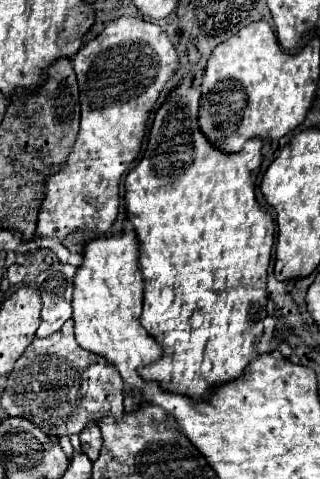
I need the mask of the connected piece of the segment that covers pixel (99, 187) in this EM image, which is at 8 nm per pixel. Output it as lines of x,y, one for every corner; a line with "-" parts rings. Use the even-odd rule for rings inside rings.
133,16
115,18
97,38
93,38
87,46
83,46
77,52
77,56
73,58
73,68
79,82
81,128
67,162
59,170
53,170
49,178
45,178
45,198
39,208
35,240
63,240
77,230
103,234
113,226
119,212
121,174
137,158
149,112
155,106
155,100
163,90
163,84
175,72
177,64
177,52
169,42
167,34
157,24

